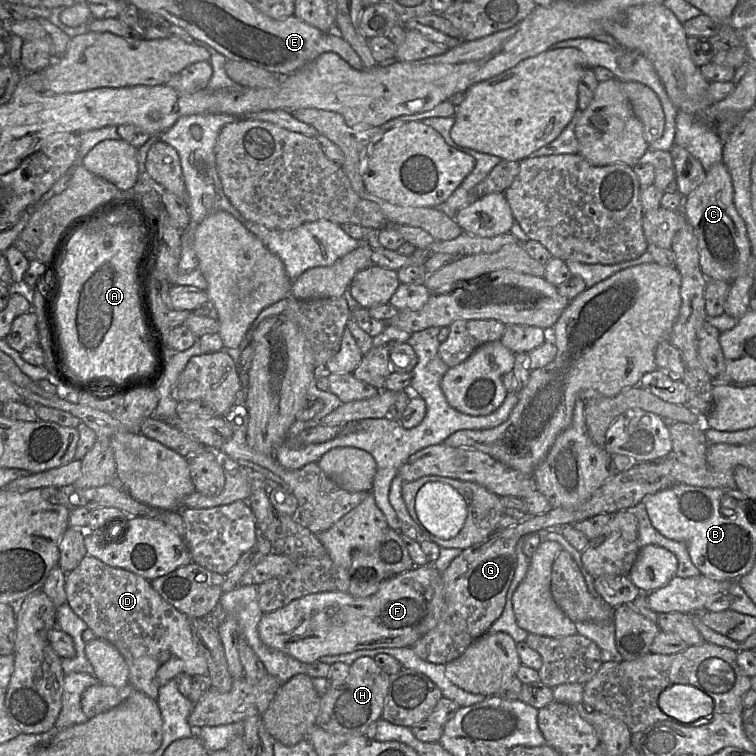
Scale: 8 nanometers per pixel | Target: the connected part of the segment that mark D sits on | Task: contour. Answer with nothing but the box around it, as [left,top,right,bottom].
[65,554,208,700]

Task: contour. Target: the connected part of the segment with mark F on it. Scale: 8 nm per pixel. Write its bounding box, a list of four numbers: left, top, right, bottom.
[258,564,444,664]

